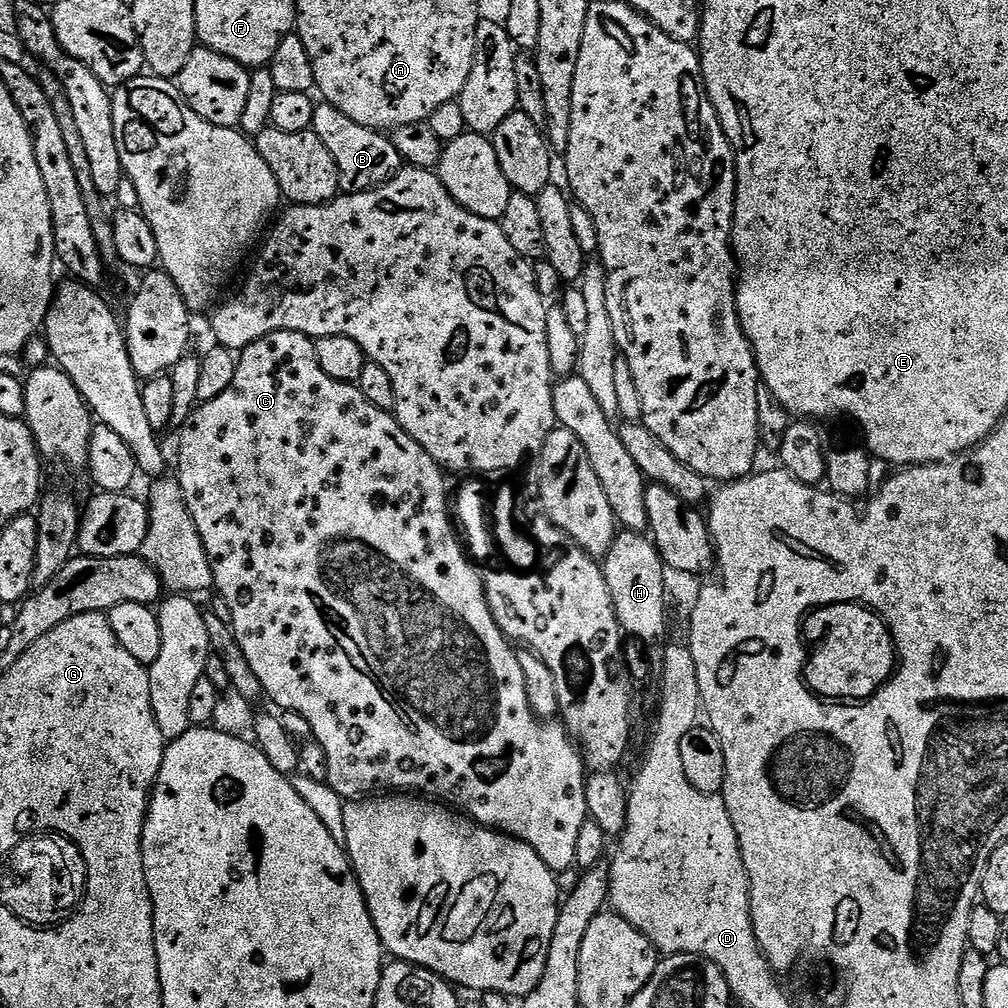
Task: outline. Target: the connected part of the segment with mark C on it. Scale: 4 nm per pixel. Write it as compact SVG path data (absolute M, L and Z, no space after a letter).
M275 332L266 338L258 338L258 342L242 349L234 370L234 382L230 382L230 387L227 390L222 390L222 394L218 394L218 398L196 404L192 413L189 414L188 421L178 429L178 436L180 436L180 445L176 448L176 460L174 456L174 472L176 468L175 475L179 479L184 501L194 518L194 526L198 526L202 546L206 550L208 560L212 563L212 584L214 588L217 588L218 596L225 599L226 605L230 608L231 625L238 638L238 646L242 646L242 654L246 654L246 662L250 662L250 670L254 670L254 674L258 674L258 682L264 687L264 696L267 699L272 699L278 707L285 708L288 712L297 712L308 723L309 730L316 735L316 740L320 743L325 758L328 759L326 782L329 786L339 796L345 798L360 798L365 794L379 793L381 790L407 790L412 794L423 794L425 797L435 798L437 801L467 814L476 823L483 824L485 828L495 828L509 836L516 837L517 840L526 842L538 854L538 858L542 858L542 862L546 862L546 866L552 872L563 874L568 867L571 869L576 862L574 850L578 847L578 834L585 822L590 819L586 806L586 786L584 785L586 765L581 749L563 723L541 722L532 713L530 698L526 696L526 678L522 674L517 649L514 647L513 641L504 635L498 622L494 622L494 614L490 612L484 589L484 576L481 573L476 573L479 572L477 565L472 563L461 537L459 540L455 530L452 529L453 517L450 515L448 488L444 485L445 473L440 465L434 462L434 458L430 458L430 454L426 454L426 450L422 450L422 446L418 446L418 442L414 442L414 438L410 438L410 434L406 434L406 430L396 421L395 415L386 410L378 410L378 406L373 406L366 398L366 394L362 394L356 384L343 384L330 378L330 374L326 374L326 370L322 370L322 366L318 366L318 354L313 337L303 336L301 332Z

